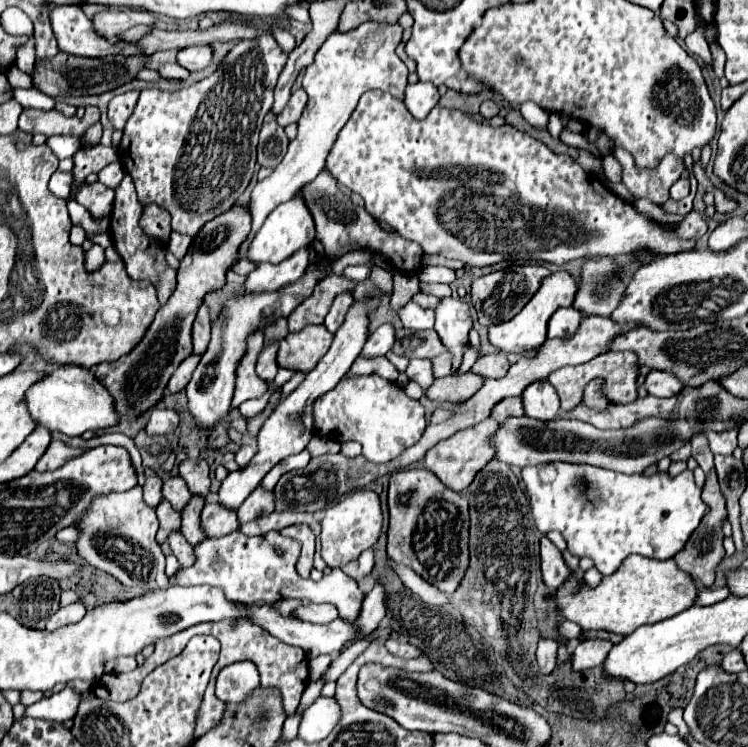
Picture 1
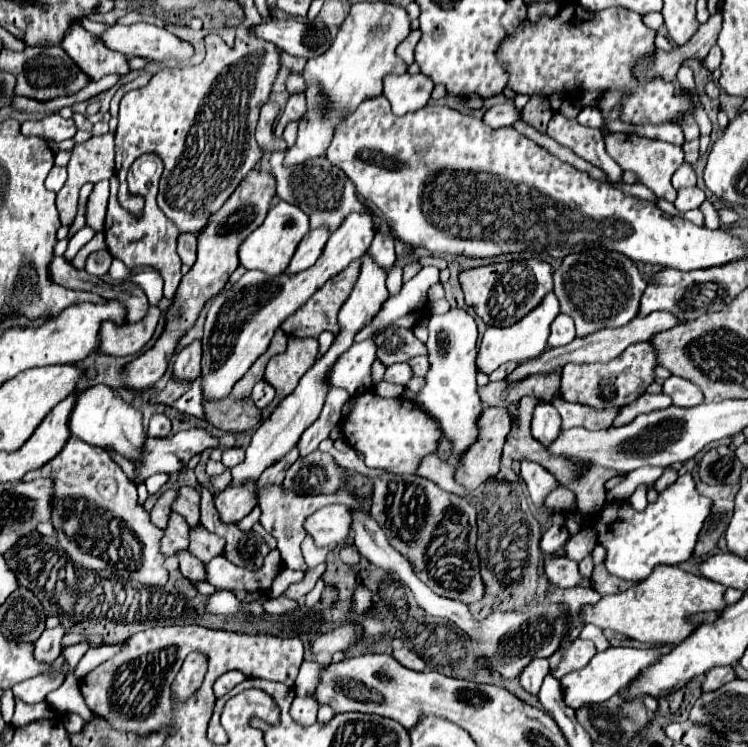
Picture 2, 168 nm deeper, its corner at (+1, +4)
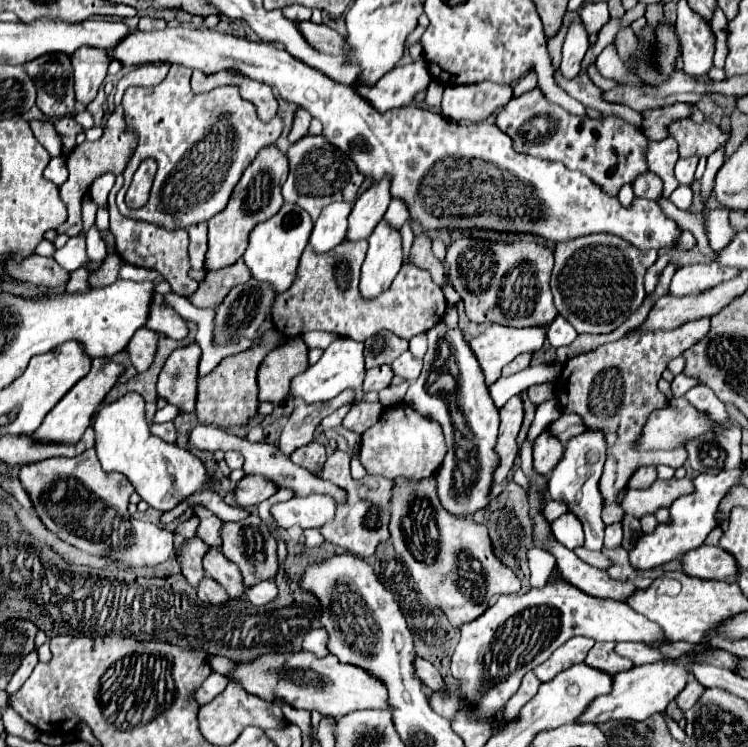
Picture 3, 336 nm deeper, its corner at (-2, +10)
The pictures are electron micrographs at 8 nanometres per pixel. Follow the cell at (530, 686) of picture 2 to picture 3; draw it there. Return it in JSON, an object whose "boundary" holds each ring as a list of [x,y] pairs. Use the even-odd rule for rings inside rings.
{"boundary":[[[530,671],[530,673],[526,673],[526,677],[522,679],[522,685],[520,685],[520,689],[514,693],[514,697],[510,697],[510,701],[506,703],[506,709],[504,709],[504,713],[506,713],[506,719],[510,719],[510,717],[516,717],[516,713],[536,695],[536,691],[538,691],[538,687],[540,687],[542,683],[536,679],[536,673],[534,671]]]}

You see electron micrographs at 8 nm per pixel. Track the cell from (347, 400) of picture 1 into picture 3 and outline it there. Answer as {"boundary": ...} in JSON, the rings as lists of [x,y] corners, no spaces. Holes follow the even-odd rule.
{"boundary":[[[398,403],[394,405],[394,415],[388,411],[384,413],[372,427],[368,427],[362,433],[362,443],[360,443],[360,461],[366,467],[366,471],[370,475],[382,475],[386,479],[392,481],[392,489],[394,487],[394,477],[414,477],[414,479],[422,479],[422,477],[432,477],[434,471],[438,469],[438,465],[442,463],[446,455],[446,445],[444,445],[444,435],[442,435],[442,427],[438,425],[438,421],[422,417],[418,411],[410,409],[410,405],[406,403]]]}

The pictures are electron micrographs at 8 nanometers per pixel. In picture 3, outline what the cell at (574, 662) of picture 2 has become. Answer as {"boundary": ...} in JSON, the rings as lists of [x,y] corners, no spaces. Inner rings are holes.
{"boundary":[[[572,637],[564,645],[560,645],[542,665],[538,665],[534,671],[540,681],[554,679],[560,671],[568,669],[570,665],[582,663],[586,659],[586,653],[594,647],[596,641],[590,641],[586,637]]]}

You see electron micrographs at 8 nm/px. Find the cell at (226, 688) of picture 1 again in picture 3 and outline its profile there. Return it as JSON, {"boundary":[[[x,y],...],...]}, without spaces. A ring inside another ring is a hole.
{"boundary":[[[212,673],[212,675],[202,683],[202,687],[196,691],[196,701],[198,701],[200,705],[212,701],[216,695],[220,695],[220,693],[226,689],[228,683],[230,683],[230,677],[222,675],[222,673]]]}

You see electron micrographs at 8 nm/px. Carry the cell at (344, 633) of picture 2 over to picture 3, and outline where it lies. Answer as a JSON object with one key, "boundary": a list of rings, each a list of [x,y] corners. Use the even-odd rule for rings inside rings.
{"boundary":[[[320,627],[320,629],[310,631],[310,633],[304,637],[302,649],[314,653],[316,657],[326,657],[326,655],[330,653],[330,651],[326,651],[326,629]]]}

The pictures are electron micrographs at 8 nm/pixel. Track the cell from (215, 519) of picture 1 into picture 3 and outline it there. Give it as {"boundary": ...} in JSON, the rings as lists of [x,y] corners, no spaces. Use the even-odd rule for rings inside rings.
{"boundary":[[[246,475],[242,481],[238,481],[236,489],[234,489],[234,499],[240,507],[252,507],[262,503],[264,499],[272,497],[278,489],[274,487],[274,483],[266,481],[260,475]]]}

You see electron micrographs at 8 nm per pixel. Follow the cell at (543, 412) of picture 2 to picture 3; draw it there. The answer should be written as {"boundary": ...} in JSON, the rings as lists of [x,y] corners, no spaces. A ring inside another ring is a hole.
{"boundary":[[[546,427],[534,439],[534,447],[532,449],[534,449],[534,467],[536,467],[536,471],[542,473],[542,475],[548,475],[556,467],[556,463],[560,461],[562,451],[564,451],[564,445]]]}

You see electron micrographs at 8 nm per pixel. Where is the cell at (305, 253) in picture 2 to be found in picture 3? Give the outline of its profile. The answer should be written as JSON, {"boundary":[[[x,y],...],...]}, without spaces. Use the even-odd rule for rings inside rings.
{"boundary":[[[330,203],[322,209],[322,215],[314,223],[310,245],[316,253],[330,253],[336,245],[344,241],[346,229],[348,229],[348,215],[352,211],[350,203]]]}

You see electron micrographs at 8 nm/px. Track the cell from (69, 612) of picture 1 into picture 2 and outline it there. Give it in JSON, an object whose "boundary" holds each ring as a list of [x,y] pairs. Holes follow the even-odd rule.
{"boundary":[[[57,625],[55,629],[45,629],[41,639],[35,643],[35,659],[43,663],[51,663],[61,655],[61,639],[65,635],[65,629]]]}

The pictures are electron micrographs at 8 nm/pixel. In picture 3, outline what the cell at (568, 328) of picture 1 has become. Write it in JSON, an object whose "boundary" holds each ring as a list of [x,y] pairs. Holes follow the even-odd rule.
{"boundary":[[[556,315],[556,319],[548,327],[548,341],[552,347],[570,345],[576,339],[576,335],[576,329],[562,315]]]}

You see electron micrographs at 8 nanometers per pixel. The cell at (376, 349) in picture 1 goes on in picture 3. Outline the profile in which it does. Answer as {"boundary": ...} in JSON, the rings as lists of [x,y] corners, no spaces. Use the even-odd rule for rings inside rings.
{"boundary":[[[346,337],[334,341],[324,355],[320,357],[320,361],[316,365],[310,365],[304,373],[296,375],[292,379],[292,387],[290,387],[290,395],[292,397],[300,397],[306,403],[316,403],[316,401],[328,401],[332,397],[336,397],[338,393],[342,393],[344,389],[354,389],[356,399],[360,399],[362,393],[362,381],[366,375],[366,367],[364,367],[364,345],[358,341],[350,341]]]}

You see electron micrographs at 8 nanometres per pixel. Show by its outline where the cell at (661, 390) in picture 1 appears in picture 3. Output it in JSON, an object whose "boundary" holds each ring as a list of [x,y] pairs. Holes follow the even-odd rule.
{"boundary":[[[696,385],[694,389],[686,391],[684,397],[686,397],[696,409],[706,411],[712,419],[716,419],[716,421],[726,421],[726,419],[728,419],[728,413],[726,413],[724,403],[714,395],[714,391],[710,391],[710,387],[706,387],[706,385]]]}

